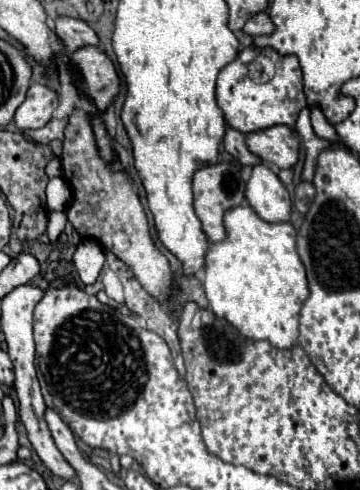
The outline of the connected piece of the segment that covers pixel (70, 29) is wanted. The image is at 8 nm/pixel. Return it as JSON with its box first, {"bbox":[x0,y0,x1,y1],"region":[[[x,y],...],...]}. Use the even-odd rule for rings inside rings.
{"bbox":[55,16,99,54],"region":[[[59,16],[55,20],[55,32],[65,42],[69,54],[83,46],[99,46],[97,34],[91,30],[91,26],[85,20],[79,20],[79,18]]]}

